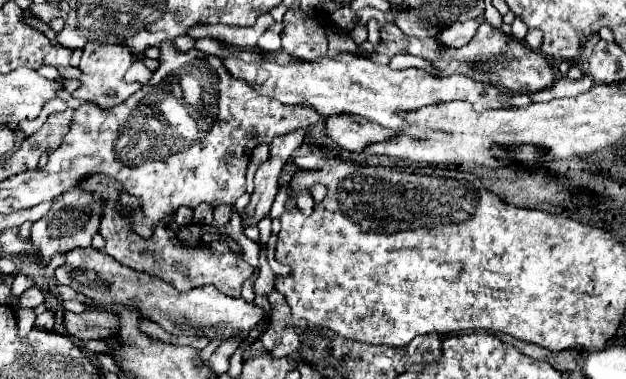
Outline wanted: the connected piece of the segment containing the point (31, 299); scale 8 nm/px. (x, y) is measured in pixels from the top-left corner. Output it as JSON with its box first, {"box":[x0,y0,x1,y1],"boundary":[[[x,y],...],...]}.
{"box":[18,285,45,308],"boundary":[[[34,285],[26,290],[19,298],[18,308],[35,308],[45,301],[45,296],[41,289]]]}

